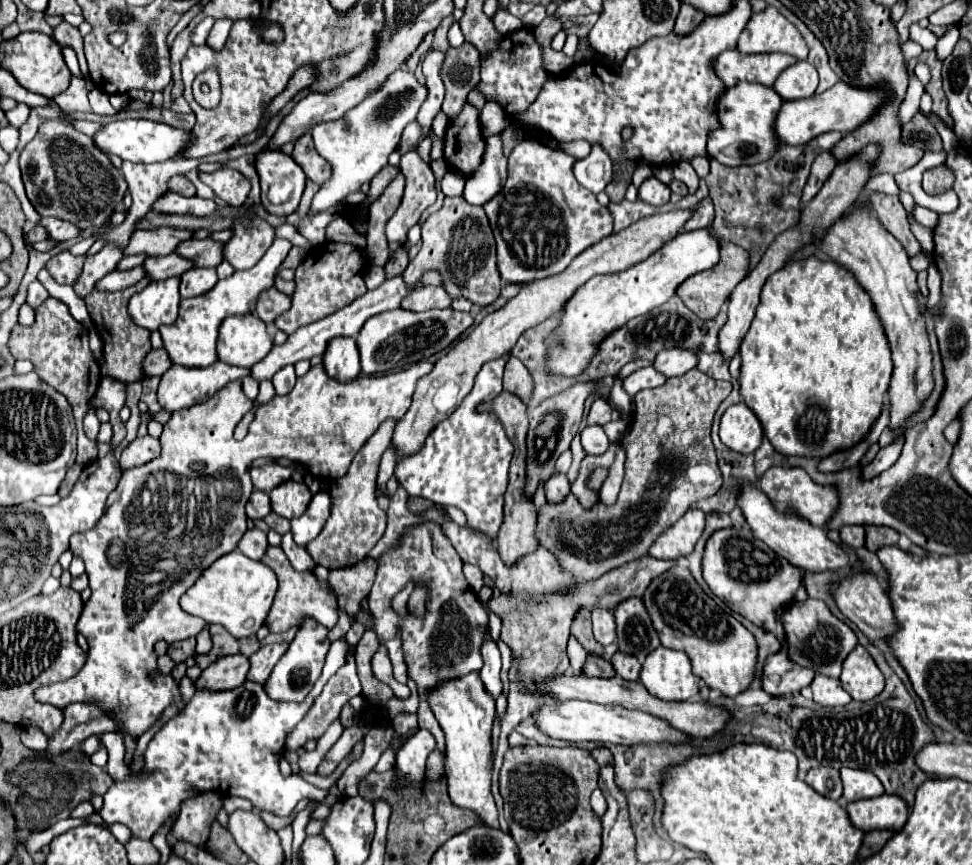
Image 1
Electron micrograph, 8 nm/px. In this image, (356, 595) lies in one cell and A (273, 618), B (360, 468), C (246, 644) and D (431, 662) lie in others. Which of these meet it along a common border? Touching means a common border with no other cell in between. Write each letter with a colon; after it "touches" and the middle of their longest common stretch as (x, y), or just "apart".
A: touches (336, 598)
B: touches (350, 564)
C: apart
D: touches (374, 578)

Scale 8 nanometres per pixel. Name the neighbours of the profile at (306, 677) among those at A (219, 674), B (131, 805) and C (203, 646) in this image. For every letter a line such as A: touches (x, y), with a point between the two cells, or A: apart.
A: apart
B: touches (286, 700)
C: apart

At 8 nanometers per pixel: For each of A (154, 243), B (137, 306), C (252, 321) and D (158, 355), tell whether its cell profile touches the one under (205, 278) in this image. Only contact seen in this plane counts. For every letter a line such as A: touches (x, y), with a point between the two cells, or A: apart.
A: apart
B: touches (178, 288)
C: apart
D: apart

